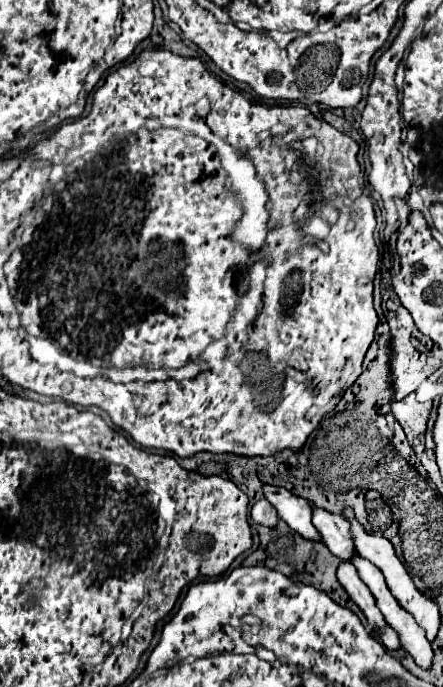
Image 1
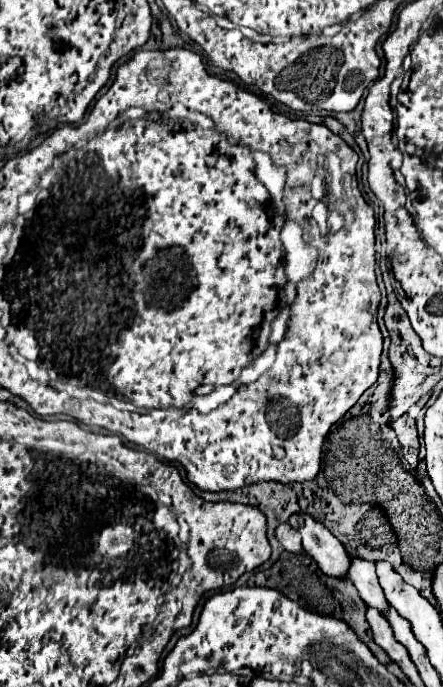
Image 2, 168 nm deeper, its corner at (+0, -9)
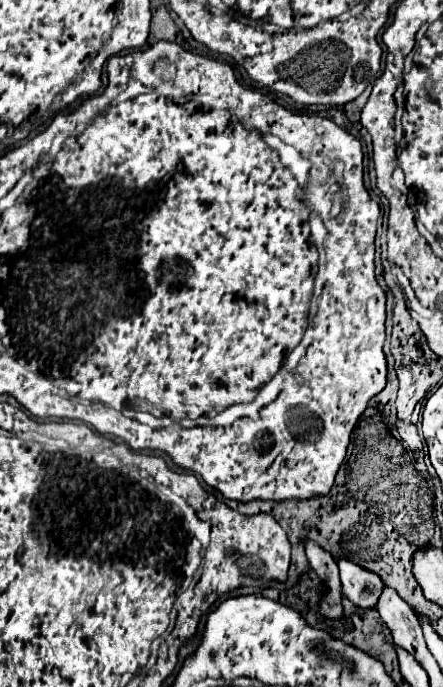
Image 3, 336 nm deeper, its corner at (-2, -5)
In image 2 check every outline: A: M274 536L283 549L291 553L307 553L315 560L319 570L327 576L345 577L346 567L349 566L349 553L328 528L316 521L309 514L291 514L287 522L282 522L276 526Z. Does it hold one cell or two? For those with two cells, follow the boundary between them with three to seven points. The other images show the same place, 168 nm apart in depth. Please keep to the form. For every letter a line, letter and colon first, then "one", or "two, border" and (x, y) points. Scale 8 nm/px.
A: two, border (286, 522), (300, 534), (300, 544), (303, 552)

